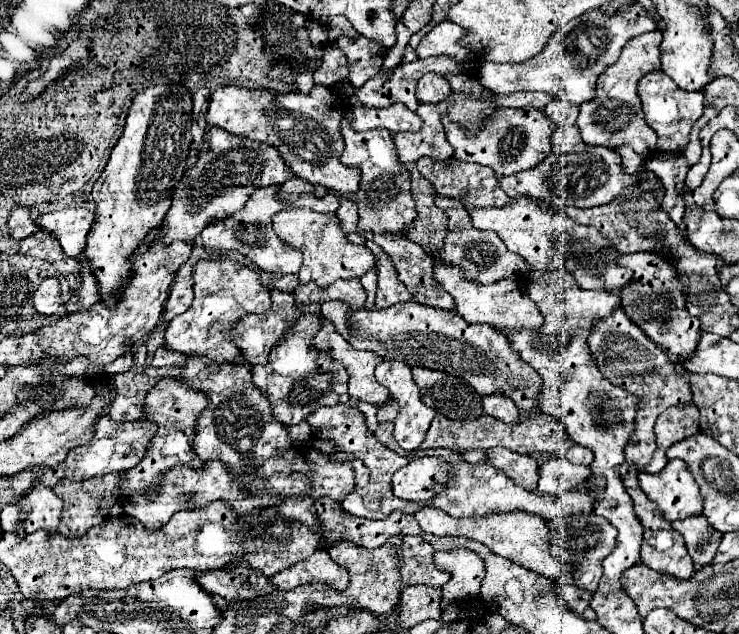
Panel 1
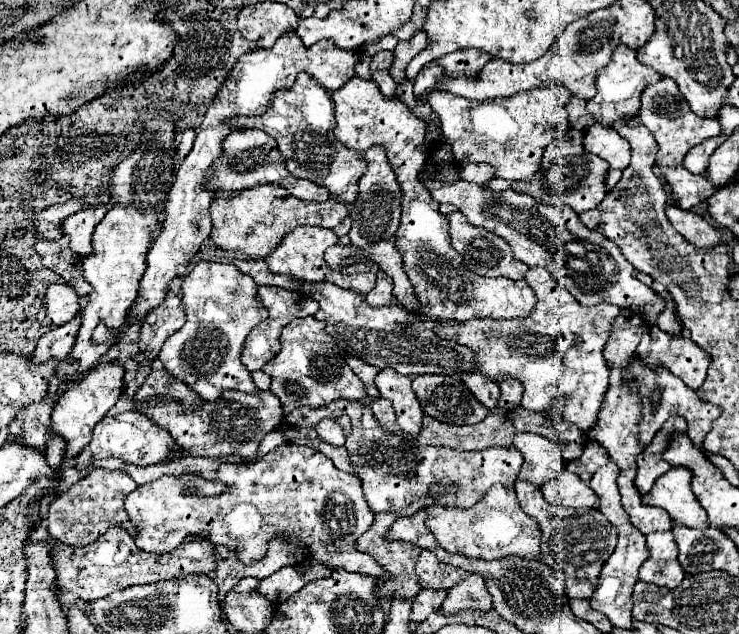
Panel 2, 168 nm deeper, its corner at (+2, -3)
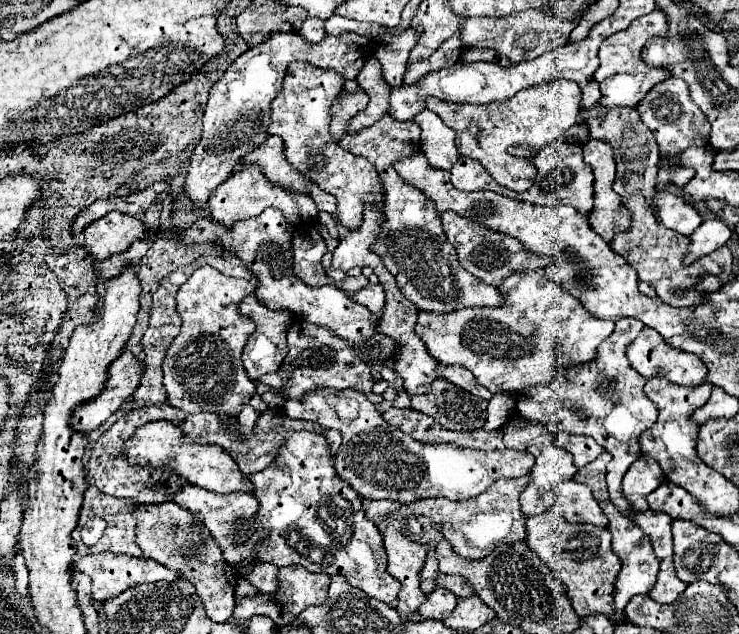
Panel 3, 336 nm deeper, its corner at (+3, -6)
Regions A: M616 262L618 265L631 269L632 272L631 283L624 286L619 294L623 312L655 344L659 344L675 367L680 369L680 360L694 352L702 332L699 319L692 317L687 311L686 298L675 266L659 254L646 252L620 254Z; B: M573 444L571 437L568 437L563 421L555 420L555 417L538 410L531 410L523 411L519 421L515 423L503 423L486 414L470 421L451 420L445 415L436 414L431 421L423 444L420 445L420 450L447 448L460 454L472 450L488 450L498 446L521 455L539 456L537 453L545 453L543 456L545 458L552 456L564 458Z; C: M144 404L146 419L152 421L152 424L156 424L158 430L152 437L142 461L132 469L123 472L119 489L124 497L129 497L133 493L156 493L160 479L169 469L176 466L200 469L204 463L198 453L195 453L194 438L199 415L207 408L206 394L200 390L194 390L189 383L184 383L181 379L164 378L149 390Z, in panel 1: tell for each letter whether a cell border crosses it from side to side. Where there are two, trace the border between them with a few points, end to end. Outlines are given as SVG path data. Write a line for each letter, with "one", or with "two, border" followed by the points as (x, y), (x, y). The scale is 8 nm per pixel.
A: one
B: one
C: one

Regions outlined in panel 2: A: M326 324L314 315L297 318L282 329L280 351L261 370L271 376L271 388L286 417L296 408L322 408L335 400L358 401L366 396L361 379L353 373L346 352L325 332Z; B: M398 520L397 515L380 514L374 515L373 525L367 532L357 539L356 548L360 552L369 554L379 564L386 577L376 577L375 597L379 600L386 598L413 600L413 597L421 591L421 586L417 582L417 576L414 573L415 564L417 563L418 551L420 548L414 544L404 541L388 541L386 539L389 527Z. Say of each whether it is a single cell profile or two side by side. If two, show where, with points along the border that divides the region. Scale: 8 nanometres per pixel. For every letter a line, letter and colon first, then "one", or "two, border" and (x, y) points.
A: one
B: one

